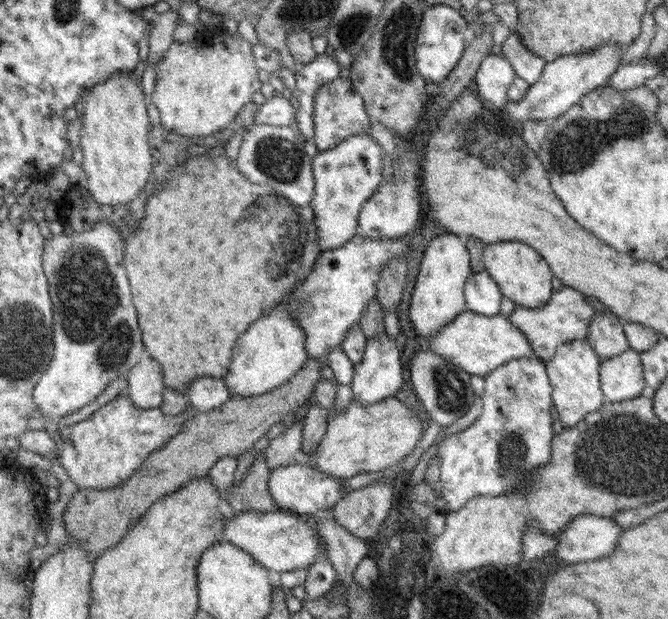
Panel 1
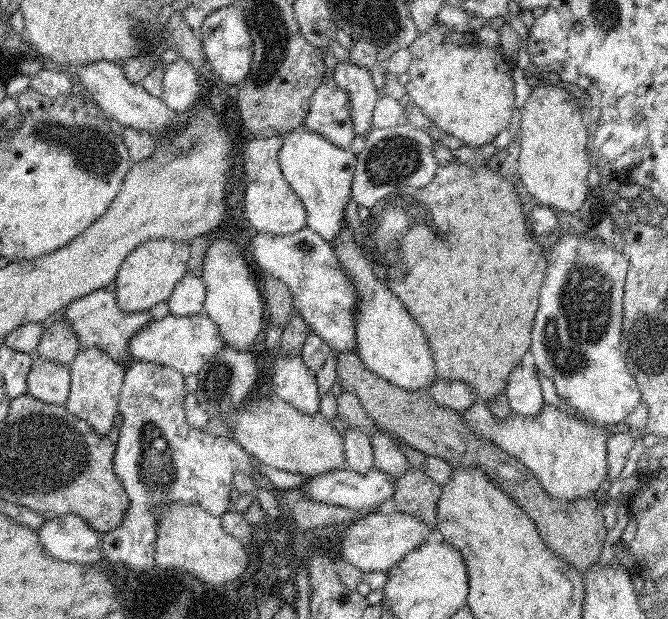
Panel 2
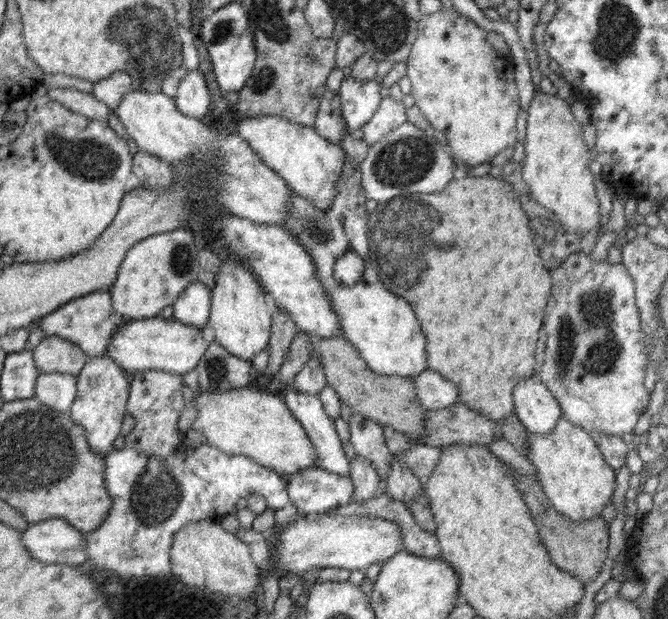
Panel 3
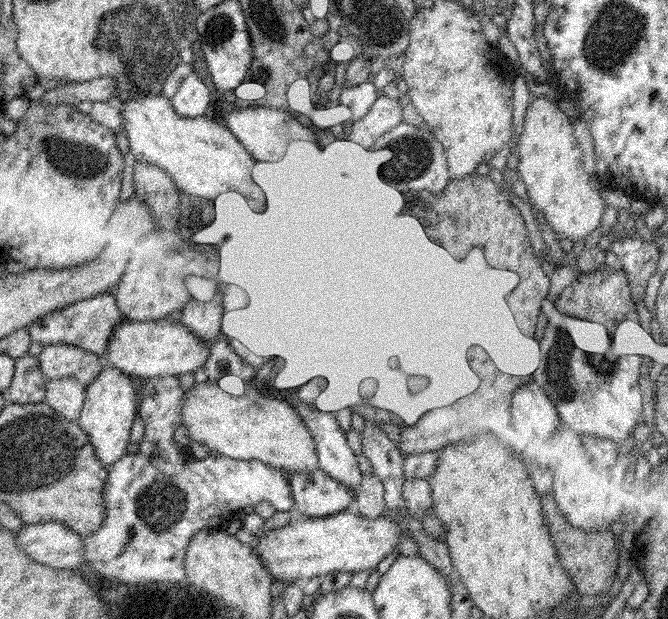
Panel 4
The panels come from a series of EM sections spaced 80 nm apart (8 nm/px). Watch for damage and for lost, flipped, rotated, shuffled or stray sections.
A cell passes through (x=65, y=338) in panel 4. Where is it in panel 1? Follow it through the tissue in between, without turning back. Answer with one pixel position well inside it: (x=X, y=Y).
(x=565, y=318)

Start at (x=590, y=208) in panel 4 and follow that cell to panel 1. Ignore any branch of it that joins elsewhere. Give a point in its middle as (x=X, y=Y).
(x=116, y=162)

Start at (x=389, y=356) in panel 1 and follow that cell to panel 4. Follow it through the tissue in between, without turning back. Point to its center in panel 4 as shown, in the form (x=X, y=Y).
(x=335, y=458)

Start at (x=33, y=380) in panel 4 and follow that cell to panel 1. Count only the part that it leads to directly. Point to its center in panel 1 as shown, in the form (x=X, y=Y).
(x=663, y=358)

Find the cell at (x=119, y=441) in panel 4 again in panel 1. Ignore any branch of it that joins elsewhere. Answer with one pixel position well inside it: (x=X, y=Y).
(x=574, y=371)

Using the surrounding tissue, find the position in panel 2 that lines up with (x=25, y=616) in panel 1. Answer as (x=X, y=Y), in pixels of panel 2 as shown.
(x=642, y=616)

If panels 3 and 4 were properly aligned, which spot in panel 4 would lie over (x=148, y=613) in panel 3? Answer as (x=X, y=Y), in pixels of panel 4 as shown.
(x=154, y=616)

